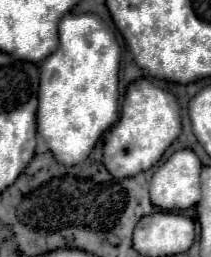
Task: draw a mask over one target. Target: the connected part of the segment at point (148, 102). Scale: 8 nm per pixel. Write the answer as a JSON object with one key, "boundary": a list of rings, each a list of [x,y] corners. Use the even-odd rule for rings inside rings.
{"boundary":[[[141,78],[129,84],[119,122],[115,122],[115,126],[111,126],[111,130],[105,136],[103,162],[115,178],[135,176],[155,166],[163,156],[163,152],[173,144],[173,140],[179,134],[181,134],[181,112],[177,98],[171,92],[153,86],[147,78]]]}

